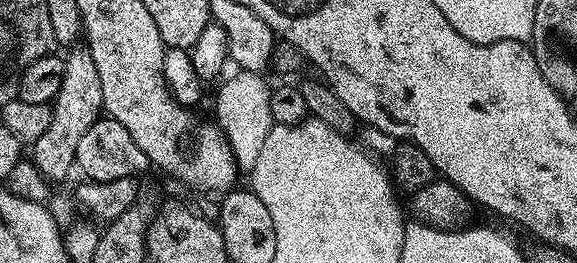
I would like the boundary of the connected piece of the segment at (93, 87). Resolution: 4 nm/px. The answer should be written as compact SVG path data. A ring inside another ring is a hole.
M74 46L64 56L64 82L60 82L60 94L52 102L50 113L52 122L48 122L48 130L36 138L32 145L32 161L39 168L40 174L49 182L62 180L71 171L75 171L76 146L80 138L103 115L104 94L100 90L100 74L96 70L96 62L92 62L92 54L85 46Z

